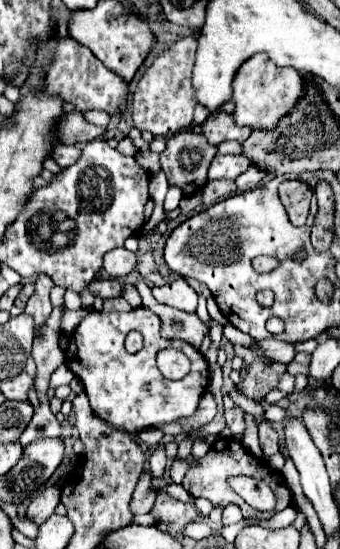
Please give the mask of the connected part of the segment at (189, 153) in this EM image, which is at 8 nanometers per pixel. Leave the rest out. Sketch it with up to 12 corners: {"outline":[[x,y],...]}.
{"outline":[[180,131],[160,165],[168,183],[190,197],[206,185],[216,147]]}

